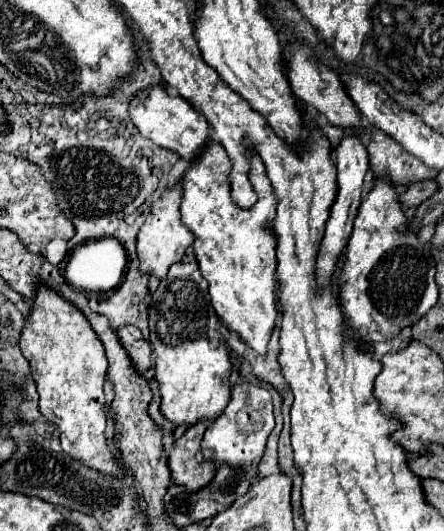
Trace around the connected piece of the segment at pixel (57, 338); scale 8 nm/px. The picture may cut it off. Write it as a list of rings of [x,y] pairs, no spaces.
[[[40,288],[22,330],[20,350],[30,362],[30,372],[40,394],[40,412],[58,428],[62,450],[92,470],[122,478],[122,468],[104,438],[108,422],[104,398],[108,360],[100,338],[96,338],[84,314],[76,312],[72,304],[54,290]]]

